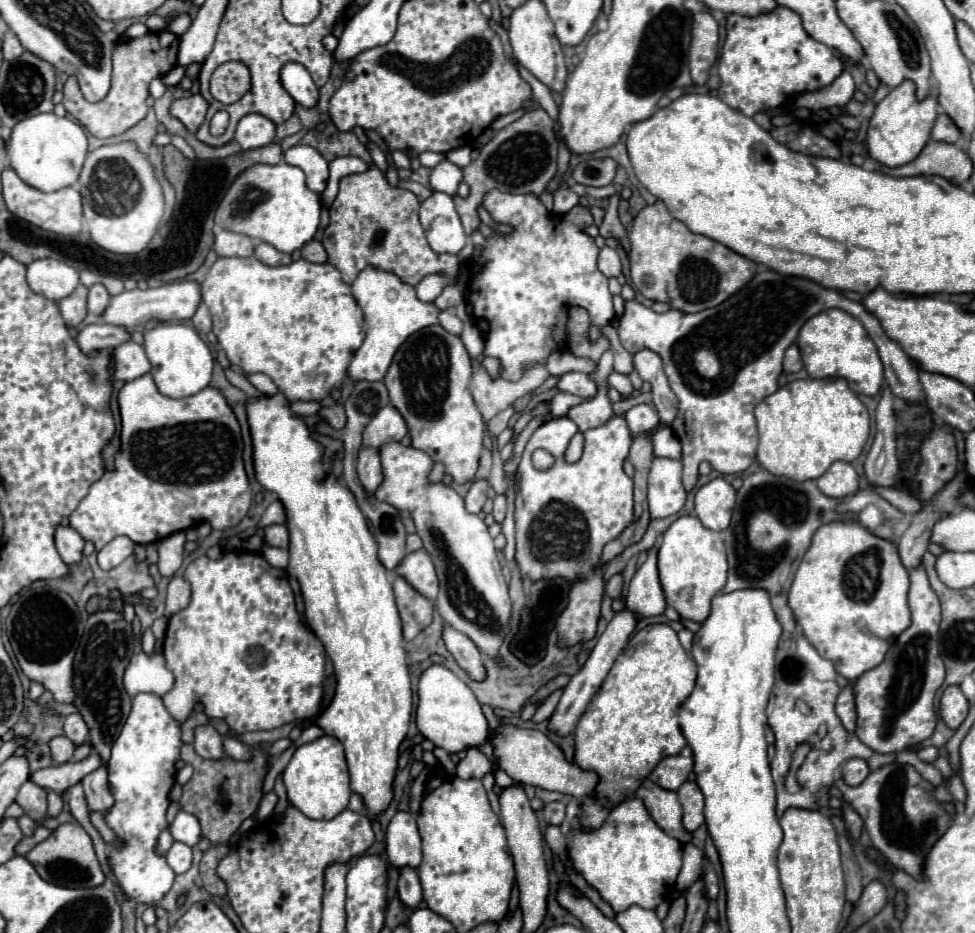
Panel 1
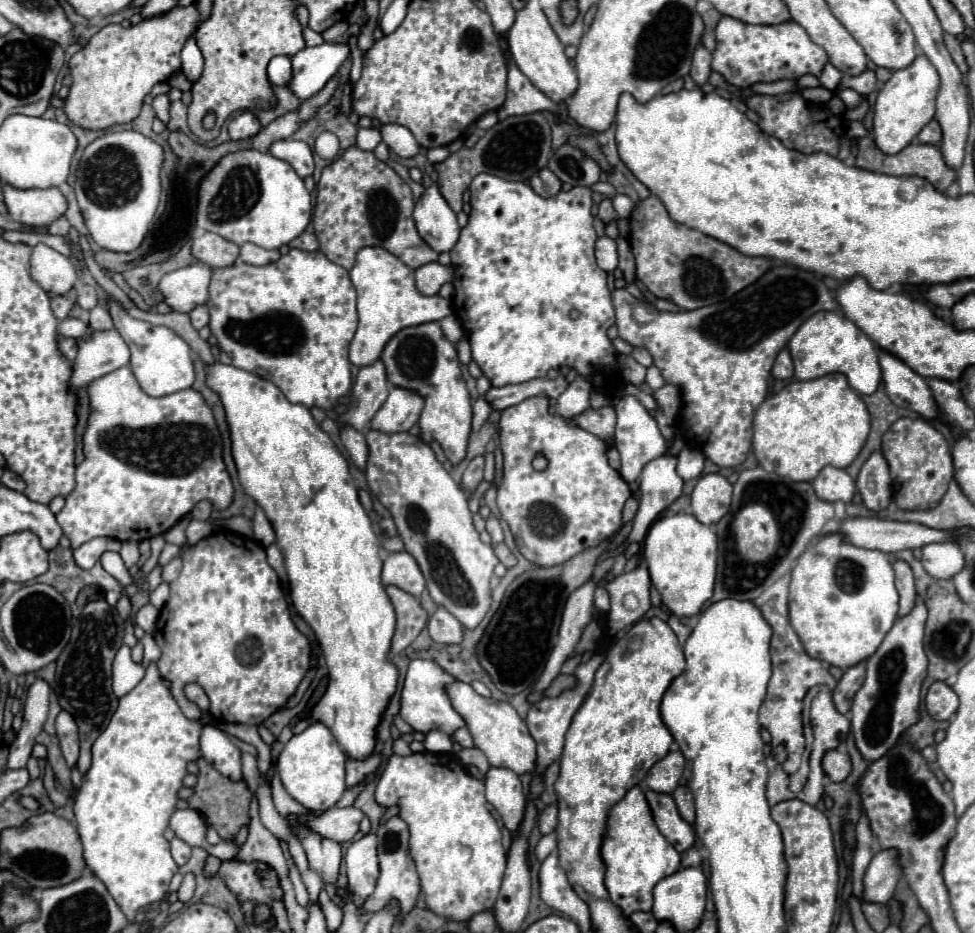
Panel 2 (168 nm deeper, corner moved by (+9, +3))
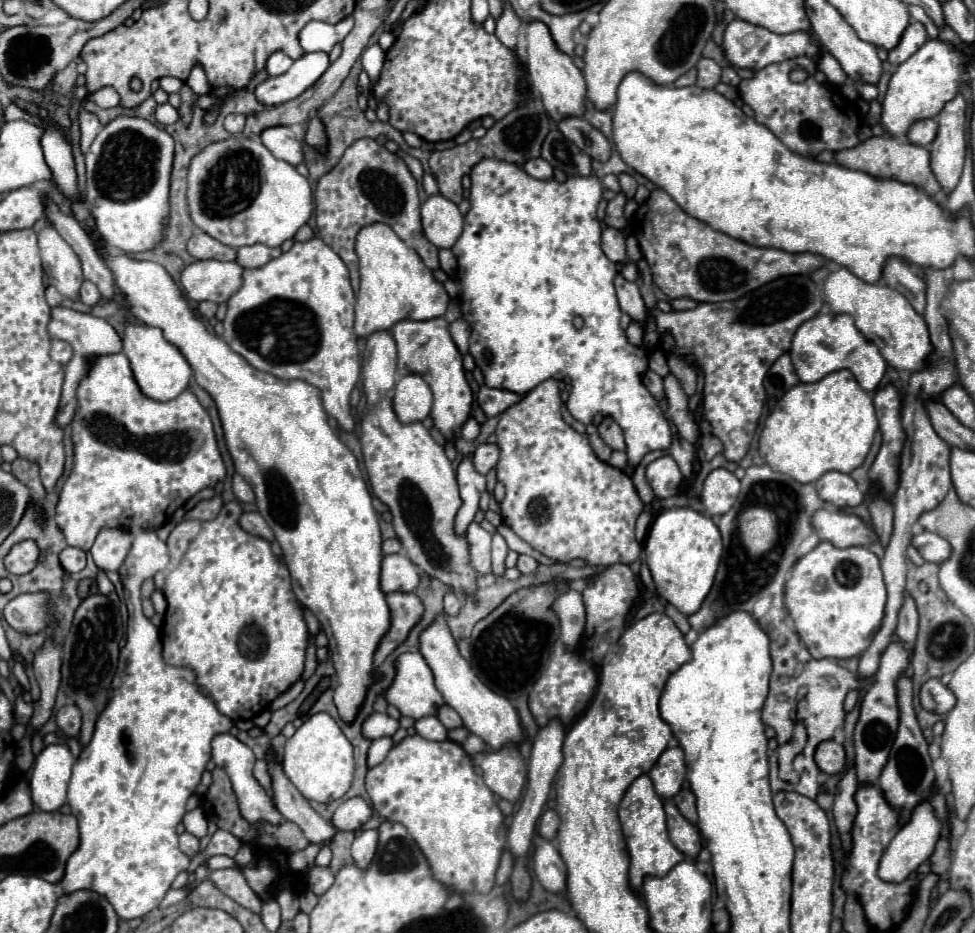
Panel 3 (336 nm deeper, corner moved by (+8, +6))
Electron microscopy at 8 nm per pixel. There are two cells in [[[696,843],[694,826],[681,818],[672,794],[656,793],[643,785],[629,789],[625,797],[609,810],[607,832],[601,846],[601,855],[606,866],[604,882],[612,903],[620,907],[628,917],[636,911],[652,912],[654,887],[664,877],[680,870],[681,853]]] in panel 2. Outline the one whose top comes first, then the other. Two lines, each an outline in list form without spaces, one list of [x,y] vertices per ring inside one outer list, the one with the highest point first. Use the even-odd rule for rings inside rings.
[[[643,785],[629,789],[625,797],[609,810],[601,855],[606,866],[605,887],[612,903],[628,917],[636,911],[652,912],[654,887],[664,877],[680,870],[682,863],[681,854],[659,832]]]
[[[643,787],[659,832],[668,839],[679,854],[696,845],[694,826],[686,823],[677,809],[672,794],[656,793]]]

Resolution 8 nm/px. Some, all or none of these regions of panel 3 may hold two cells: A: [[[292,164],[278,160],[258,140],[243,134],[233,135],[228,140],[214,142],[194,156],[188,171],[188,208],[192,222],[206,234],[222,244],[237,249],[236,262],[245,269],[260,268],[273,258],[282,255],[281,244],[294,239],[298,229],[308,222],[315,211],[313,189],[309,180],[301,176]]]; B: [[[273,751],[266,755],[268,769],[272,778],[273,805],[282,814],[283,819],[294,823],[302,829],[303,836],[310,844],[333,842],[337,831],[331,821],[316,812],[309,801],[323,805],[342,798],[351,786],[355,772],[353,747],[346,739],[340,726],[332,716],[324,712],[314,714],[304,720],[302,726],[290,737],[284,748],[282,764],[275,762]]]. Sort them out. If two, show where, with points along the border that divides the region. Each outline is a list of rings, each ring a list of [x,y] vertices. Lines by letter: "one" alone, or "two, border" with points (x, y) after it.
A: two, border (279, 247), (271, 247), (256, 242), (236, 248)
B: two, border (280, 764), (285, 776), (308, 801)

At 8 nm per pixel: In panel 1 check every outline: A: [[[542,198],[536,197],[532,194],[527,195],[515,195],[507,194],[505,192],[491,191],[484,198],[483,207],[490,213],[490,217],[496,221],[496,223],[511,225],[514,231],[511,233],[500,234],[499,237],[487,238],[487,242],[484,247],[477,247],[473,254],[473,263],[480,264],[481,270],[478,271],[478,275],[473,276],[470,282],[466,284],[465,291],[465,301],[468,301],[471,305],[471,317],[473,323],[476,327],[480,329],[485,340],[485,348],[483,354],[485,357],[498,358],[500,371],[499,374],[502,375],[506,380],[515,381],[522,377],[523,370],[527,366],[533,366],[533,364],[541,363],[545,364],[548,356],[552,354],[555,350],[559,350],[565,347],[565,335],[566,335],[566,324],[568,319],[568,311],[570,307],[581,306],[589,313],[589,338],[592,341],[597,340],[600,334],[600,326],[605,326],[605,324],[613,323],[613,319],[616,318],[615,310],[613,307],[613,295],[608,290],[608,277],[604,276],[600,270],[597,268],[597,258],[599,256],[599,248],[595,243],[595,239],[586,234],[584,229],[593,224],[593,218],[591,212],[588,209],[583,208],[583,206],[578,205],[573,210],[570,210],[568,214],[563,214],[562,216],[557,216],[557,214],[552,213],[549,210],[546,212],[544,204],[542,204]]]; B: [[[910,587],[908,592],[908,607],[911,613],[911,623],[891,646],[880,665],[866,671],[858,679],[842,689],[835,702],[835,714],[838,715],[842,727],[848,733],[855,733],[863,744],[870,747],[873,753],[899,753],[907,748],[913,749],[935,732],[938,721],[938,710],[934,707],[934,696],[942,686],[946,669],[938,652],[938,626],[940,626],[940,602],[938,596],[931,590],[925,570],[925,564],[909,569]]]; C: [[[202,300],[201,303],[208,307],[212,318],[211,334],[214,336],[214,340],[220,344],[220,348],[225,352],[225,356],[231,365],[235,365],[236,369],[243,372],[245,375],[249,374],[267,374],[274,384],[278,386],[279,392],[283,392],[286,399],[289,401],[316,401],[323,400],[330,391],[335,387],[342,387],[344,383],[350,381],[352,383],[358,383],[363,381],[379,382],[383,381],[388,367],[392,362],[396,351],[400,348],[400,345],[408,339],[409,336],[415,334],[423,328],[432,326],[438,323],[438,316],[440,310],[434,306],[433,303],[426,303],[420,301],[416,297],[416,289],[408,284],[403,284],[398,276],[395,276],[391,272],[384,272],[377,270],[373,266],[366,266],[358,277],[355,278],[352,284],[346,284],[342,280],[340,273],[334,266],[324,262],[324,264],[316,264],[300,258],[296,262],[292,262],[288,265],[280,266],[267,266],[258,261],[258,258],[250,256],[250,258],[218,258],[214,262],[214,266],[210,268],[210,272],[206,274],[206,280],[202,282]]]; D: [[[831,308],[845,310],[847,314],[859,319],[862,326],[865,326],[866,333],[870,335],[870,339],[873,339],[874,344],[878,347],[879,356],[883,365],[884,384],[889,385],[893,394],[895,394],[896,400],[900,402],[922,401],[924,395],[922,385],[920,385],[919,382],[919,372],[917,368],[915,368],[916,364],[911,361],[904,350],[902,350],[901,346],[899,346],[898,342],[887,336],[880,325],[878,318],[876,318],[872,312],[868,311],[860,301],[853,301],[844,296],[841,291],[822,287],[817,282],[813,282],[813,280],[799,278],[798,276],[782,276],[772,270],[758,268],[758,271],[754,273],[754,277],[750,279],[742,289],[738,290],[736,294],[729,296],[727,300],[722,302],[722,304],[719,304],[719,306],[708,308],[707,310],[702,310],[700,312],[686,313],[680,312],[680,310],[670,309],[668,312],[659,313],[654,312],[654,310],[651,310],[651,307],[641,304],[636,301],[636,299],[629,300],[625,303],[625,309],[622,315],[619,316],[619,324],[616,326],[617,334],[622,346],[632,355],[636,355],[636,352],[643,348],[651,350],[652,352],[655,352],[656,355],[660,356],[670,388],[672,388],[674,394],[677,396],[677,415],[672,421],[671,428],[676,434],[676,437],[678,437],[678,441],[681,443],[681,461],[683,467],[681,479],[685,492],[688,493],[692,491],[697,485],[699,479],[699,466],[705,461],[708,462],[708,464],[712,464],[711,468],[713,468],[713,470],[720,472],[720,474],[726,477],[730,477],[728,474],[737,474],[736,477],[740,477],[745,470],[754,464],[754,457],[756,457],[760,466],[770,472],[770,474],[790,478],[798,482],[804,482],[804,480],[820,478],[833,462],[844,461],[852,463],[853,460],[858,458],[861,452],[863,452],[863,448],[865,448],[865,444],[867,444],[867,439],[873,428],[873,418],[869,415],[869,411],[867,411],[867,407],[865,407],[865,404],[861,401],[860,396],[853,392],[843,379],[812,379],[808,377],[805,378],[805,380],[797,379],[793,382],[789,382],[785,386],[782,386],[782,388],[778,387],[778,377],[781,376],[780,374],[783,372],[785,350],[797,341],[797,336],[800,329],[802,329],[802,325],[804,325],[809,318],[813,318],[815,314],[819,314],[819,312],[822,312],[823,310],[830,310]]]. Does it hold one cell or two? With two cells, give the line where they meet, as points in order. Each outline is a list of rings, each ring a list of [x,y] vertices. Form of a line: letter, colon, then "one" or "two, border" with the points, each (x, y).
A: one
B: two, border (852, 682), (851, 687), (856, 713), (855, 732)
C: two, border (351, 284), (351, 296), (362, 313), (364, 336), (347, 365), (348, 380)
D: two, border (778, 389), (766, 395), (754, 407), (753, 415), (758, 435), (755, 456)

